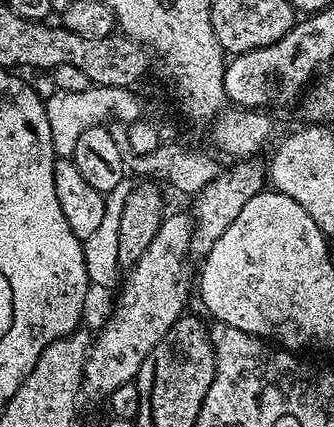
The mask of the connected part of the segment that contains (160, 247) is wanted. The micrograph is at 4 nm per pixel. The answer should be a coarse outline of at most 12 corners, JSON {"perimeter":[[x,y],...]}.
{"perimeter":[[165,215],[91,341],[107,401],[185,315],[193,217]]}

